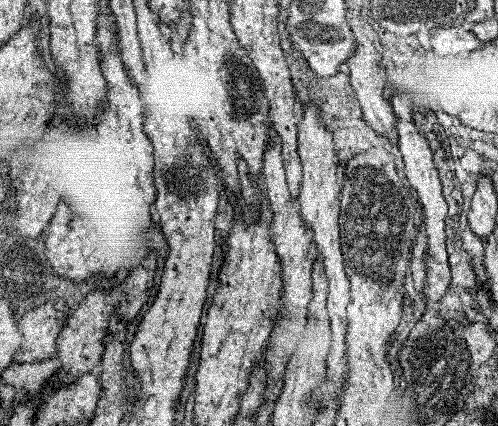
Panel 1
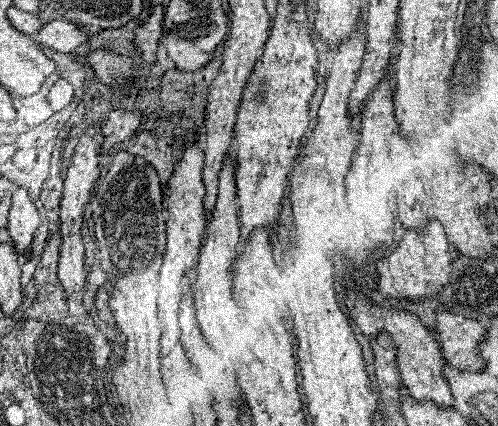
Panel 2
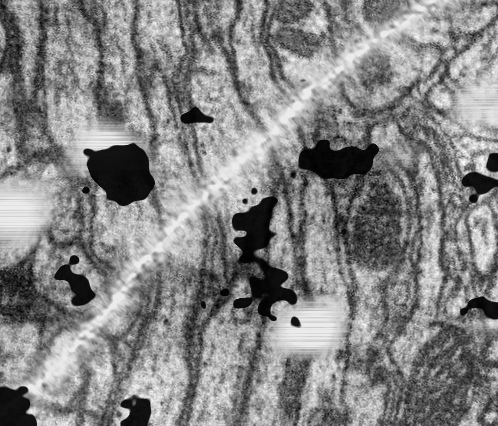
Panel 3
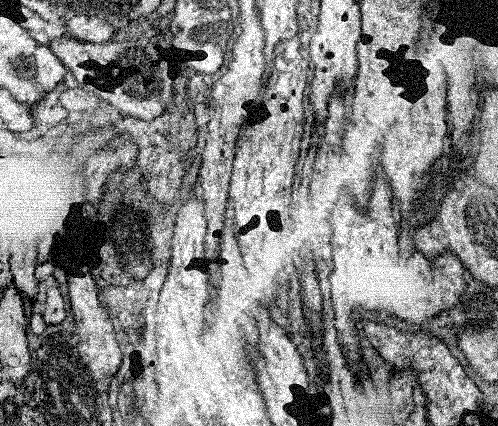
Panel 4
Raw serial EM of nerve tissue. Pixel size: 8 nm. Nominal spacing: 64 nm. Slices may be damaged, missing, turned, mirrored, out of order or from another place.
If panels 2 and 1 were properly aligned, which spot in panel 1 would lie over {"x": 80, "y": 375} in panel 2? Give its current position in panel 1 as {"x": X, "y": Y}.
{"x": 423, "y": 380}

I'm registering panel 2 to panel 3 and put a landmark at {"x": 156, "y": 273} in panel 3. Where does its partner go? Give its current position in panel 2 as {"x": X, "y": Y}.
{"x": 336, "y": 285}

